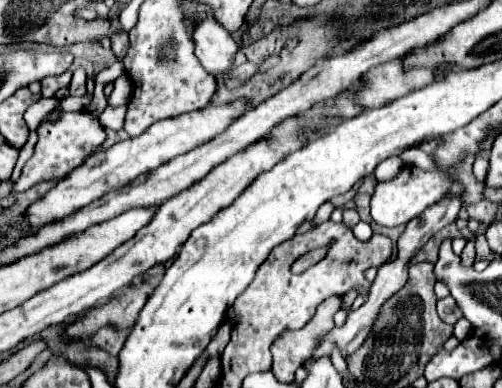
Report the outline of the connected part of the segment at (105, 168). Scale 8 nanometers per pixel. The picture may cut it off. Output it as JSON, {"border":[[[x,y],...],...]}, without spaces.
{"border":[[[233,102],[231,106],[207,106],[191,114],[181,114],[179,118],[157,122],[141,136],[127,138],[123,142],[117,142],[109,150],[91,154],[91,158],[87,158],[79,168],[67,174],[53,190],[49,190],[41,200],[31,204],[27,212],[27,220],[31,222],[31,226],[45,226],[53,220],[71,216],[73,212],[101,198],[109,190],[123,188],[127,182],[135,180],[139,174],[151,172],[155,170],[155,166],[161,166],[163,162],[169,162],[171,158],[185,154],[187,150],[193,150],[195,146],[199,146],[199,142],[207,142],[207,138],[213,138],[215,134],[219,134],[219,130],[225,130],[245,110],[247,110],[247,102]]]}

